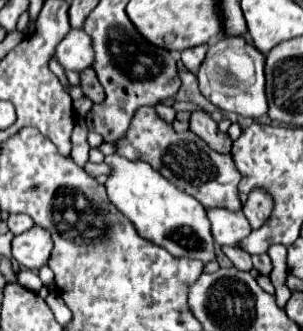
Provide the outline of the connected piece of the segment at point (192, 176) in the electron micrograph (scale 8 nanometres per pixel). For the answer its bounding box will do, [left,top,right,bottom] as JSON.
[116,107,242,211]

